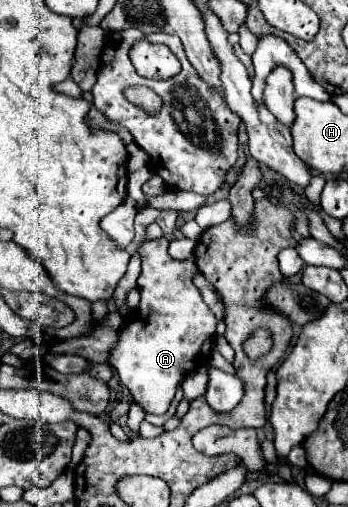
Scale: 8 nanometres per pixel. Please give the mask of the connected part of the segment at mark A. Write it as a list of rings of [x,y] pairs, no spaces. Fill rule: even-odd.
[[[167,238],[147,240],[145,244],[141,244],[139,254],[141,254],[143,264],[141,264],[141,276],[137,280],[137,286],[141,292],[141,304],[131,316],[133,324],[129,324],[127,330],[119,330],[119,342],[109,356],[109,364],[119,374],[119,380],[123,382],[123,386],[129,388],[133,400],[139,402],[145,408],[145,412],[149,412],[149,414],[165,414],[167,412],[167,408],[175,396],[179,380],[187,372],[197,368],[199,354],[211,352],[215,328],[217,328],[217,320],[215,320],[213,312],[207,308],[197,286],[193,284],[193,278],[199,272],[195,266],[195,258],[175,260],[169,256],[167,246],[169,246]]]

